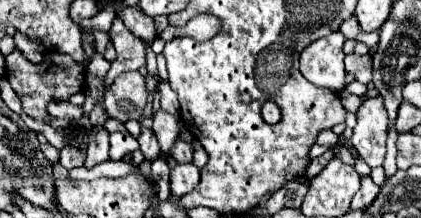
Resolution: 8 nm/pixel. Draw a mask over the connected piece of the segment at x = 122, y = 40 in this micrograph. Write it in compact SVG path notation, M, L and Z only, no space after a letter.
M121 18L113 20L113 26L109 30L109 36L113 40L113 46L117 50L117 60L111 64L111 70L105 76L105 88L109 88L115 78L127 70L139 70L145 64L145 44L141 38L131 34Z

